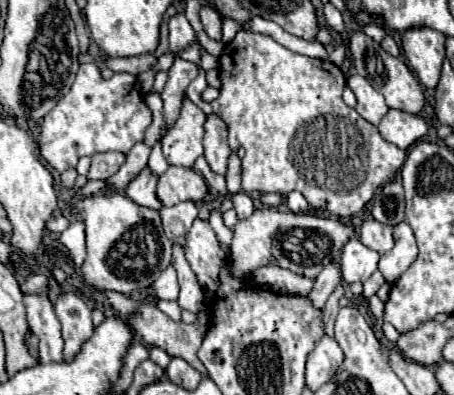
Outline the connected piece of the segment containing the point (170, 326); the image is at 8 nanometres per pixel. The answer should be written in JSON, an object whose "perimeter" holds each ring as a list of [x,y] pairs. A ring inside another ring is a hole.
{"perimeter":[[[103,290],[101,294],[103,294],[103,298],[105,298],[119,314],[129,316],[133,330],[145,340],[145,344],[165,348],[165,352],[167,352],[169,356],[179,356],[179,358],[187,360],[189,364],[193,364],[193,368],[197,368],[203,376],[207,374],[205,366],[203,366],[203,364],[199,362],[199,358],[197,358],[197,348],[201,346],[201,340],[203,340],[203,336],[205,336],[205,332],[207,332],[207,328],[209,328],[209,318],[207,318],[207,312],[205,312],[205,310],[199,310],[199,312],[197,312],[197,320],[195,320],[193,324],[179,324],[179,322],[173,322],[173,320],[171,320],[169,316],[165,316],[163,312],[159,312],[157,306],[151,304],[151,302],[147,302],[147,304],[145,304],[145,302],[135,302],[135,300],[131,300],[129,296],[119,294],[119,292],[113,292],[113,290]]]}

